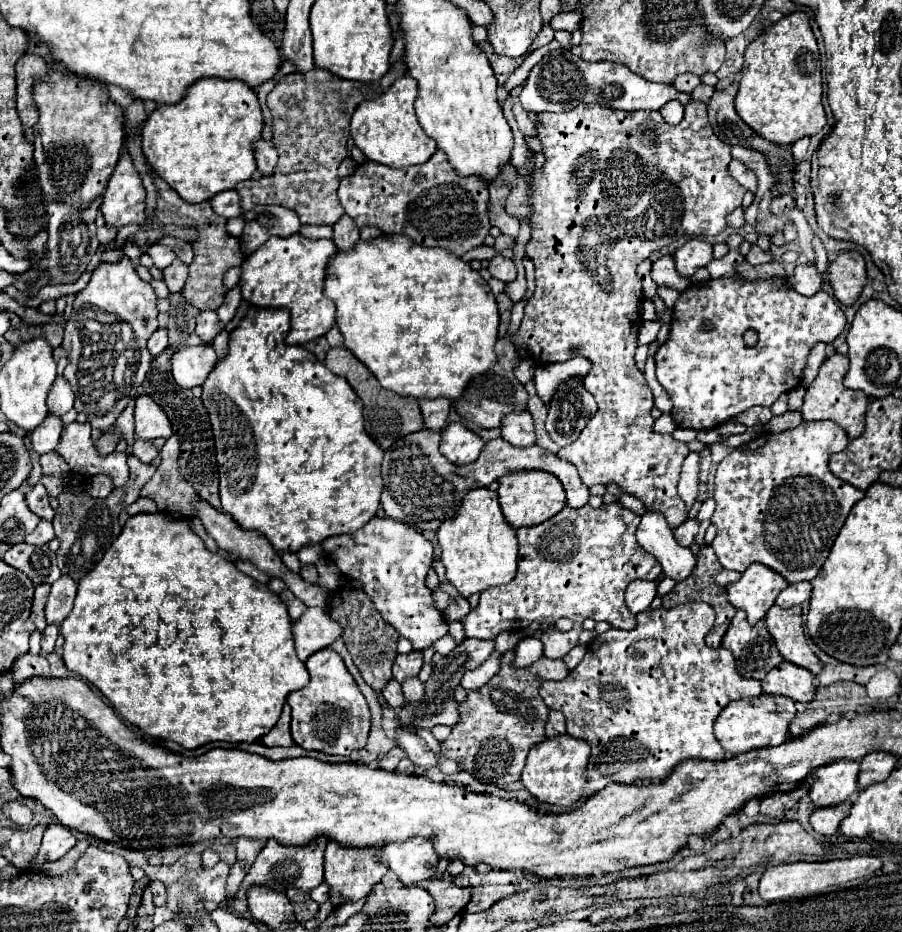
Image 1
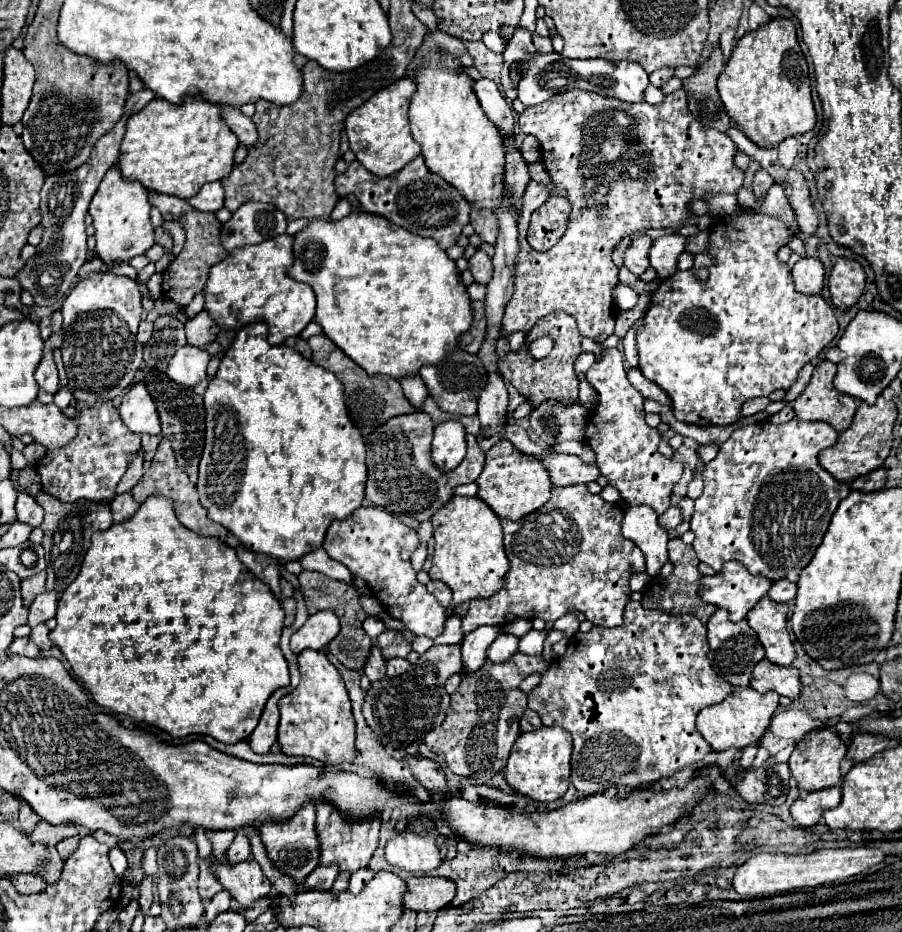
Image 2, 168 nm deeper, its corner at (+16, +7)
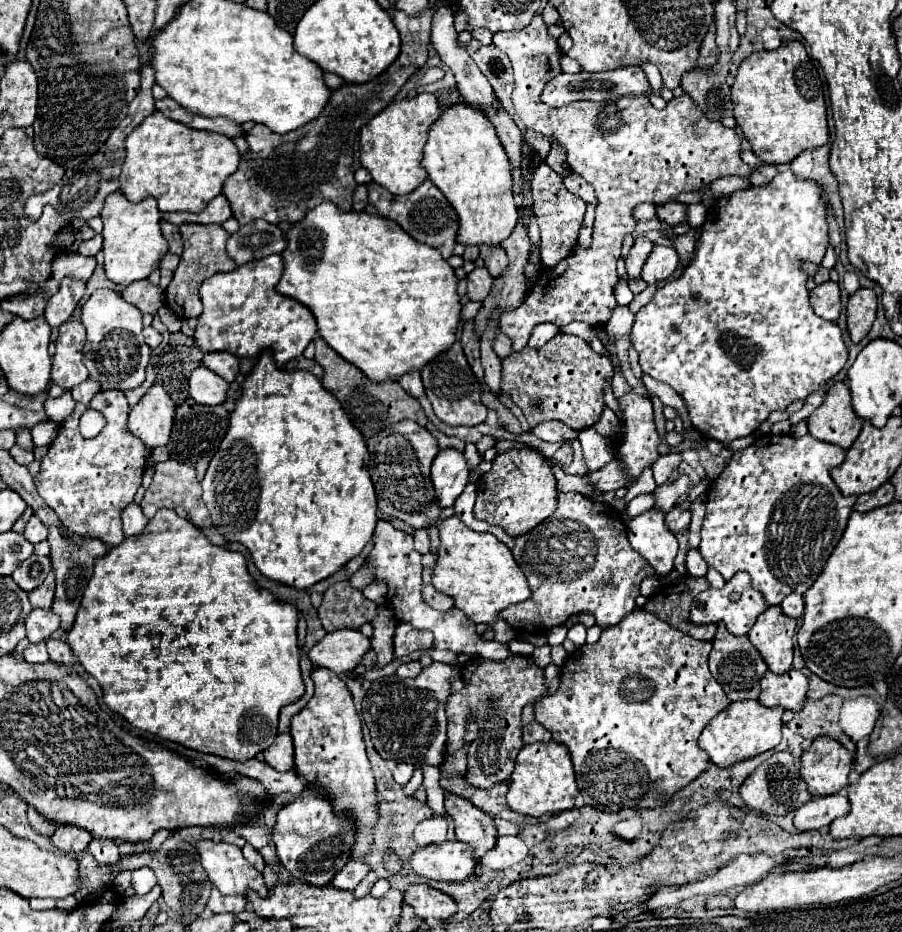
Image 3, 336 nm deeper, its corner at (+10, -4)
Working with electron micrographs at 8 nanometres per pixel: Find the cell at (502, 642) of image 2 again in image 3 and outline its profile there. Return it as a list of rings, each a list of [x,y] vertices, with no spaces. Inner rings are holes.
[[[378,521],[376,533],[374,533],[374,549],[370,557],[366,559],[368,565],[376,569],[376,577],[384,579],[388,585],[388,601],[394,599],[396,593],[396,617],[400,621],[410,623],[416,629],[426,629],[434,633],[434,647],[438,649],[450,649],[456,653],[466,653],[466,655],[480,655],[488,659],[506,659],[510,655],[508,647],[498,641],[486,641],[482,635],[478,635],[474,621],[466,617],[458,607],[452,607],[450,611],[436,611],[430,605],[426,605],[420,597],[420,587],[422,587],[422,555],[414,549],[414,539],[412,535],[394,529],[388,521]]]

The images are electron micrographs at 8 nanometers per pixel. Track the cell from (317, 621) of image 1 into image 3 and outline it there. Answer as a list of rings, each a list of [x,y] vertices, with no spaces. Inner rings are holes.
[[[338,629],[326,633],[326,637],[312,647],[308,657],[318,667],[328,667],[334,673],[350,673],[370,649],[370,637],[356,629]]]

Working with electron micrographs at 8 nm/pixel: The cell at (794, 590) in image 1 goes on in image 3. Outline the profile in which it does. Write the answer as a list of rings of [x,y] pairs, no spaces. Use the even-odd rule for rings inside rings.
[[[792,593],[792,595],[788,595],[788,597],[782,601],[780,607],[782,607],[782,611],[784,611],[788,617],[798,619],[798,617],[802,615],[802,611],[804,611],[804,599],[802,599],[802,595]]]

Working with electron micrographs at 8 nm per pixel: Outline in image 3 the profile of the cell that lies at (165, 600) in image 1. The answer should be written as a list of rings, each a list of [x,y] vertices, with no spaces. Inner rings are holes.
[[[160,509],[150,519],[146,533],[124,539],[120,545],[112,547],[102,559],[96,559],[92,579],[86,585],[80,611],[76,615],[72,631],[68,631],[66,635],[66,643],[70,645],[80,665],[102,685],[106,705],[112,711],[126,717],[130,725],[160,735],[162,739],[180,743],[194,751],[212,753],[234,761],[246,761],[246,759],[254,759],[258,753],[266,751],[274,743],[278,735],[276,727],[278,727],[280,709],[284,705],[298,701],[306,691],[306,685],[302,681],[302,671],[300,671],[300,649],[298,649],[296,625],[298,625],[298,609],[294,605],[276,601],[270,591],[258,589],[246,571],[246,561],[242,553],[234,553],[224,547],[212,545],[206,539],[206,535],[198,527],[194,527],[194,523],[178,517],[174,509]]]

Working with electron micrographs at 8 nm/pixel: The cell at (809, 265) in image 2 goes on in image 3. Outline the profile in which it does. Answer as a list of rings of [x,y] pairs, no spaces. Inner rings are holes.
[[[828,281],[818,285],[812,293],[810,293],[810,303],[814,313],[818,313],[818,317],[836,323],[840,313],[842,313],[842,301],[840,301],[840,289],[836,283]]]

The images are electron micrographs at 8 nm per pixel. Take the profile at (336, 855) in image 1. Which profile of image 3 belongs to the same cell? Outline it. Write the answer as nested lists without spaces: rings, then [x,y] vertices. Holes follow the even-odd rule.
[[[316,667],[312,671],[312,681],[316,685],[314,697],[298,715],[292,717],[290,733],[296,749],[296,771],[306,777],[308,783],[314,783],[318,779],[332,805],[336,809],[344,809],[350,817],[356,819],[358,831],[352,857],[364,857],[370,851],[372,827],[378,819],[378,795],[374,787],[374,775],[364,751],[360,719],[354,709],[352,695],[340,675],[326,667]]]

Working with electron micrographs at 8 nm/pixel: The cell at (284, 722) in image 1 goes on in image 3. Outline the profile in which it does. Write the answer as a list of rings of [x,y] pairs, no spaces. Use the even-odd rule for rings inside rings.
[[[282,733],[276,737],[276,743],[272,743],[264,751],[266,763],[278,771],[290,771],[294,767],[294,745],[290,733]]]

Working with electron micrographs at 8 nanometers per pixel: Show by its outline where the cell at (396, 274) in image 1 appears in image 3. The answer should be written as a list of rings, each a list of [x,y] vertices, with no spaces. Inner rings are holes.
[[[320,203],[318,207],[314,207],[312,211],[308,211],[304,215],[304,219],[300,219],[298,223],[294,223],[288,233],[286,233],[286,251],[282,253],[282,261],[284,261],[284,273],[276,285],[276,289],[292,299],[298,299],[304,307],[308,307],[318,323],[318,333],[322,335],[322,339],[340,355],[344,357],[348,363],[356,365],[366,377],[370,377],[372,381],[384,381],[384,379],[398,379],[400,375],[408,373],[408,371],[418,371],[422,369],[426,363],[430,363],[434,359],[434,355],[446,351],[454,341],[456,341],[456,327],[460,323],[460,297],[456,293],[456,285],[458,279],[454,275],[454,269],[448,265],[448,261],[442,259],[440,251],[418,243],[416,239],[412,239],[396,221],[386,219],[382,215],[370,215],[370,213],[358,213],[358,211],[342,211],[338,209],[334,203]]]

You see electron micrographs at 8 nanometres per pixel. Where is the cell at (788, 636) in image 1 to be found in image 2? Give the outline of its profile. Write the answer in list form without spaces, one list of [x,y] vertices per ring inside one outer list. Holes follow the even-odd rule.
[[[764,596],[746,614],[748,624],[756,630],[758,640],[766,650],[766,658],[780,666],[790,666],[796,658],[796,650],[786,628],[786,618],[788,604],[772,602],[768,596]]]

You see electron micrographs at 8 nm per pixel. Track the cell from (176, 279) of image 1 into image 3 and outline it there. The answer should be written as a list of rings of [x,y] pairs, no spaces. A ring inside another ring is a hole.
[[[148,279],[138,281],[122,291],[122,297],[138,307],[142,313],[154,315],[164,305],[164,289],[152,285]]]

